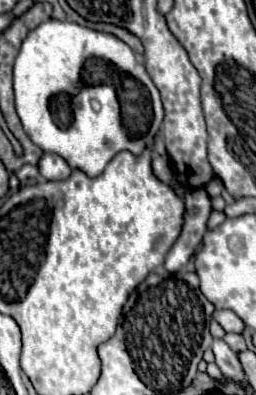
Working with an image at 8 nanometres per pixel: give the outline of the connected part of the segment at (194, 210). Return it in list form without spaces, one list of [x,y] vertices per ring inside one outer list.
[[[193,189],[185,195],[185,223],[179,239],[165,257],[167,271],[179,271],[195,253],[197,245],[205,235],[205,223],[211,215],[211,197],[205,189]]]

